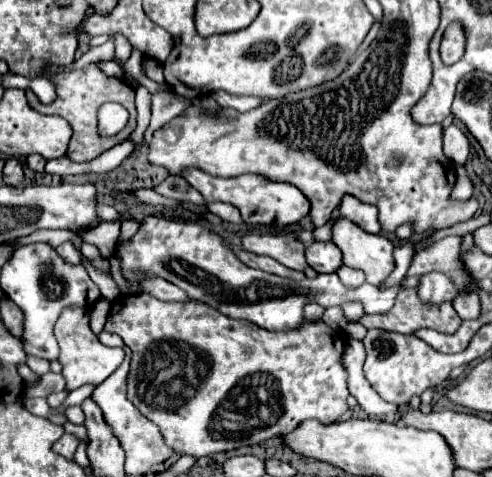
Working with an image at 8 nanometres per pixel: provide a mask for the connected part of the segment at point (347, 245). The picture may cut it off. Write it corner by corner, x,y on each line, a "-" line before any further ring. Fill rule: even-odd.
347,218
335,224
333,242
341,248
345,266
363,270
365,276
371,274
369,284
383,286
389,274
395,270
393,242
381,234
363,232

